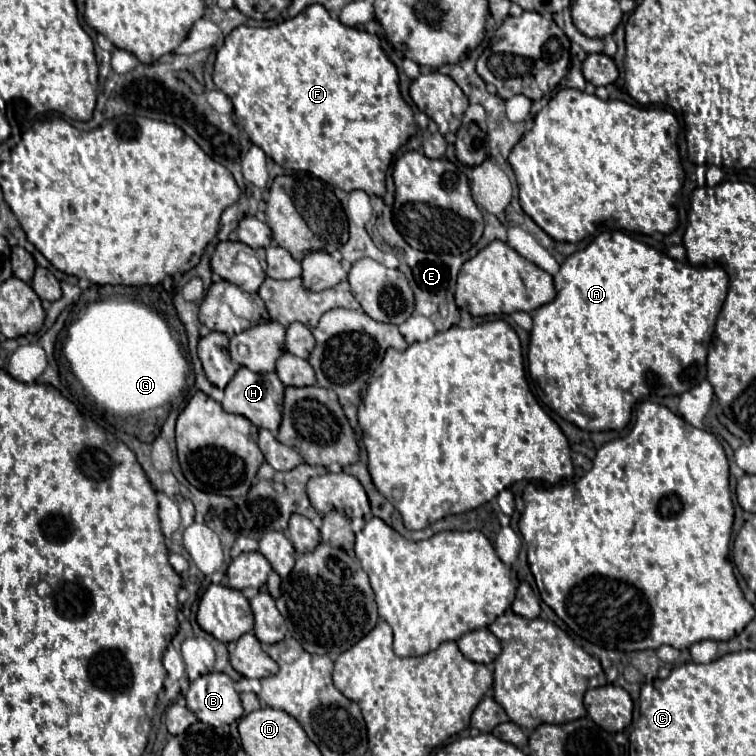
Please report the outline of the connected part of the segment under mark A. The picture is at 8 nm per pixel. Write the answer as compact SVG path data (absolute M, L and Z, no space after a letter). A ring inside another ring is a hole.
M611 231L611 233L601 233L589 247L567 257L567 261L561 265L559 273L553 279L555 279L557 297L551 303L547 303L531 313L533 329L531 329L527 361L529 361L529 375L539 387L539 399L551 411L555 411L559 417L563 417L565 421L569 421L585 431L621 431L629 423L633 405L637 401L653 397L653 403L661 403L665 397L685 393L685 391L693 389L697 383L705 381L705 377L707 377L707 349L713 339L717 315L723 307L727 289L729 289L729 277L721 267L709 269L709 267L695 267L689 263L681 263L681 261L667 257L665 253L659 253L657 249L653 249L641 241L635 241L633 237L629 237L621 231Z

